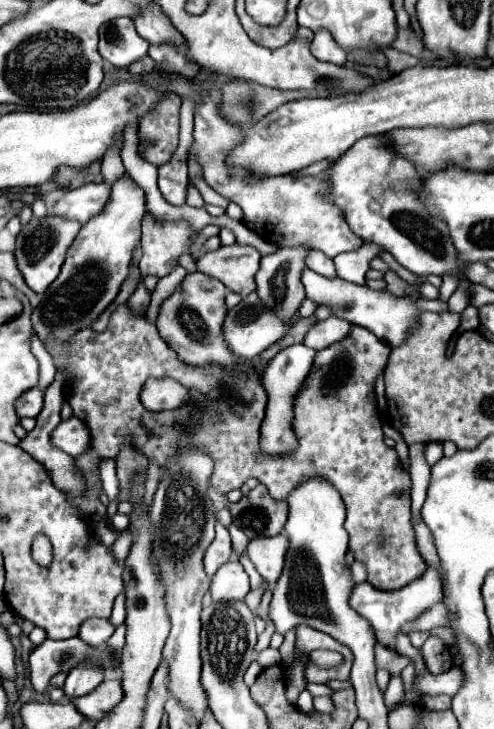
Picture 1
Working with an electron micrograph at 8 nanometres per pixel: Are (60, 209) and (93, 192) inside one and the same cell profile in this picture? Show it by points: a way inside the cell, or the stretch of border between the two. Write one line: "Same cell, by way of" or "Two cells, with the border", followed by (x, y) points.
Same cell, by way of (75, 198)

